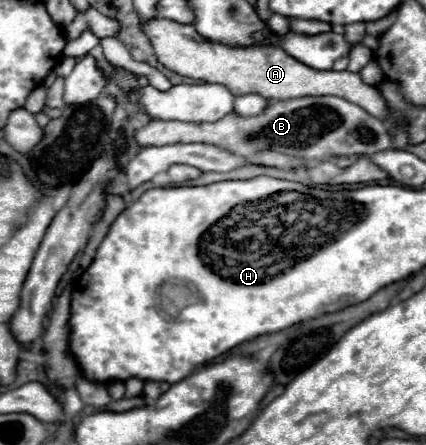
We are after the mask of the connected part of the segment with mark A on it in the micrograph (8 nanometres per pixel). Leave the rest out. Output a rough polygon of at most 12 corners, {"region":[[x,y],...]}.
{"region":[[141,20],[157,60],[231,94],[341,96],[385,120],[377,88],[273,46],[237,46]]}

